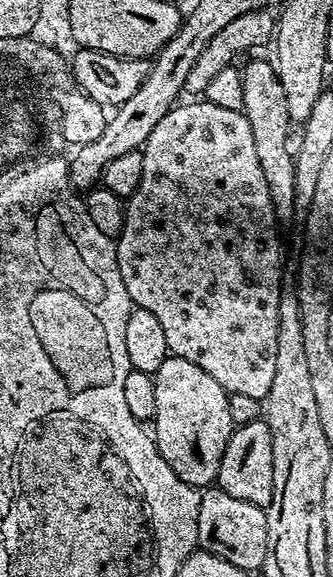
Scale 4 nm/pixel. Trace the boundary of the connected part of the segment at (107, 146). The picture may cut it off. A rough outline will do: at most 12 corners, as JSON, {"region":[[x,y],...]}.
{"region":[[176,38],[135,93],[68,161],[71,184],[93,188],[103,168],[142,147],[176,105],[206,44]]}

